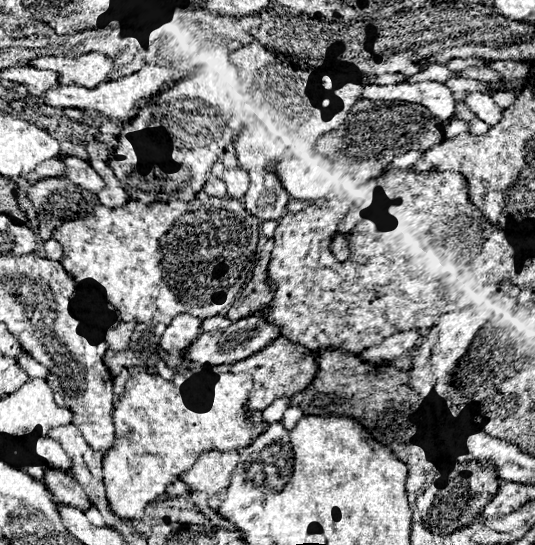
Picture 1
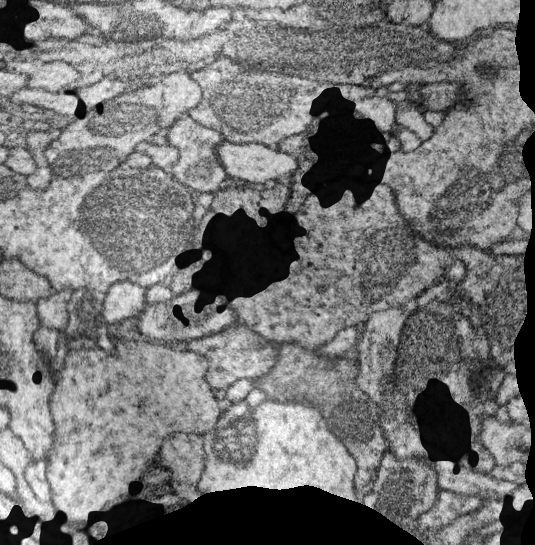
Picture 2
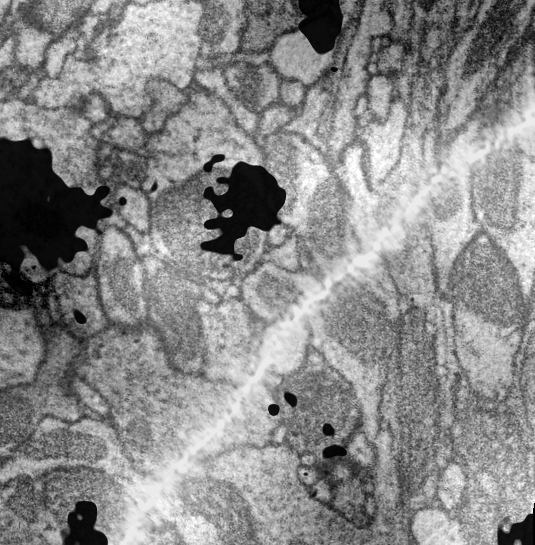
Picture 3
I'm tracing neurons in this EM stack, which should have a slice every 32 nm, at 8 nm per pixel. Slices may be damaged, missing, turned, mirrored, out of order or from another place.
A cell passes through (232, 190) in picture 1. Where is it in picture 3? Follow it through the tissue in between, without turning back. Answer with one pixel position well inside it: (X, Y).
(286, 256)

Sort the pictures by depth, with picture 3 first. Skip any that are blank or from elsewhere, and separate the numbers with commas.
3, 2, 1

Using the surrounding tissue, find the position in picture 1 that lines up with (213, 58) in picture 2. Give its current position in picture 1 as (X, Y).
(251, 39)

